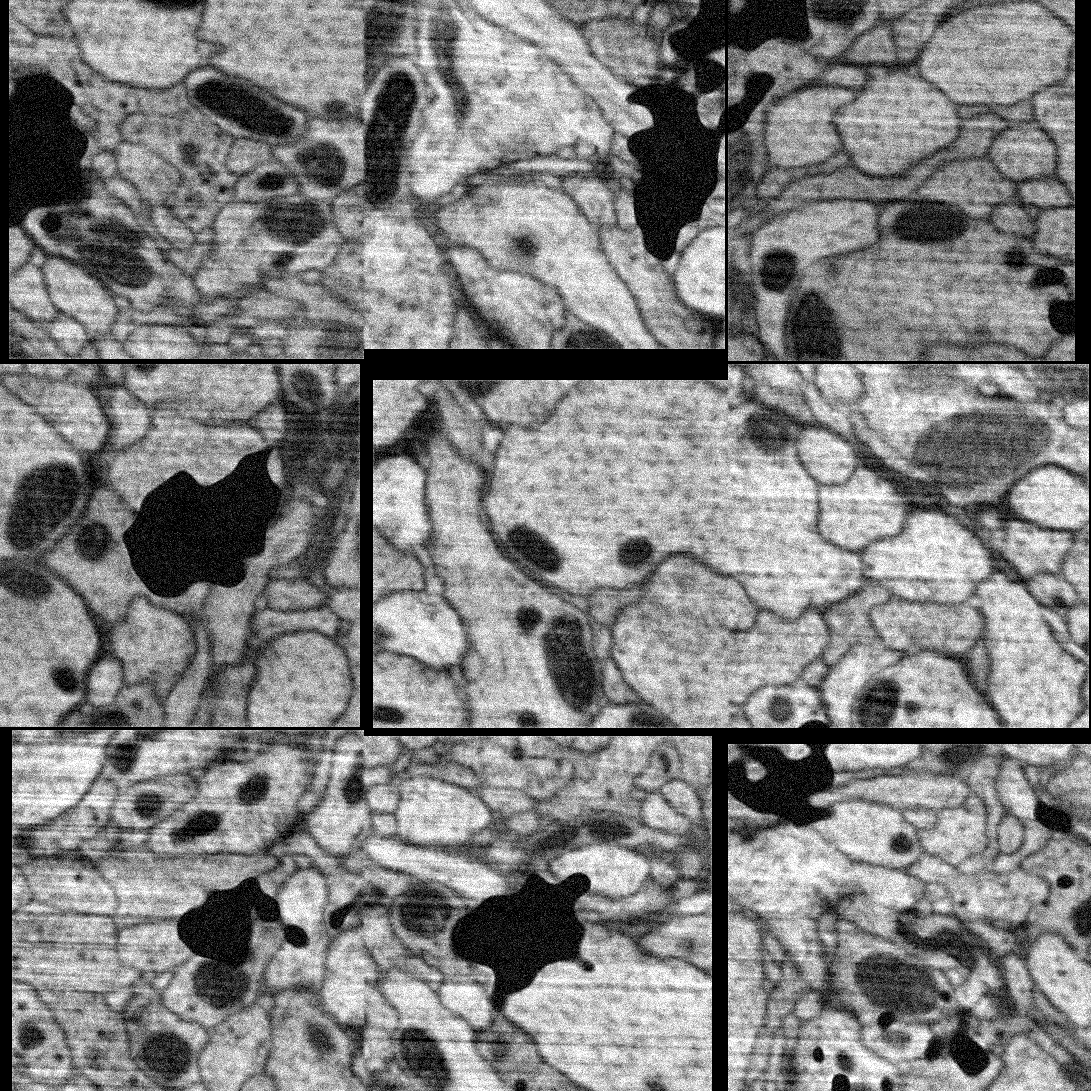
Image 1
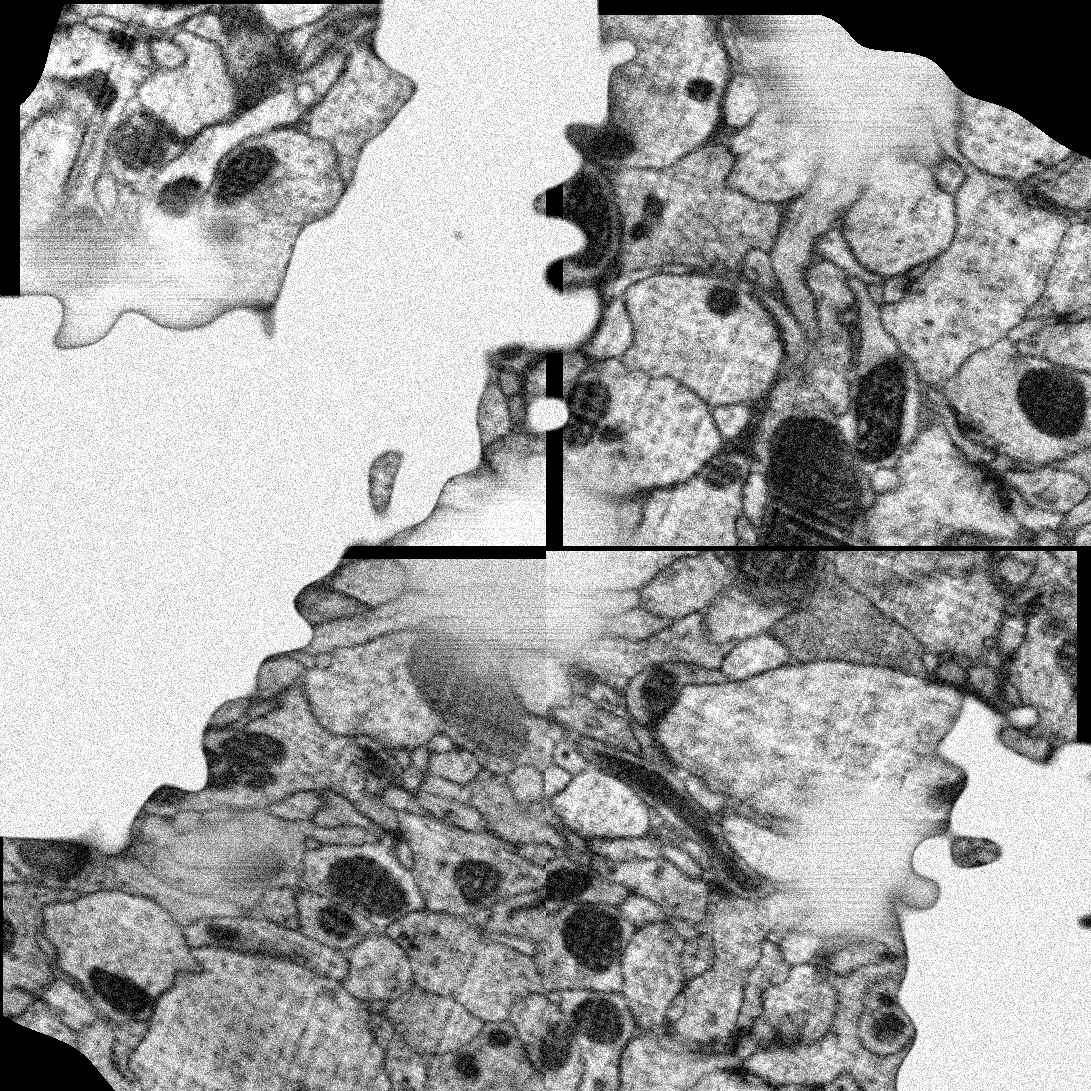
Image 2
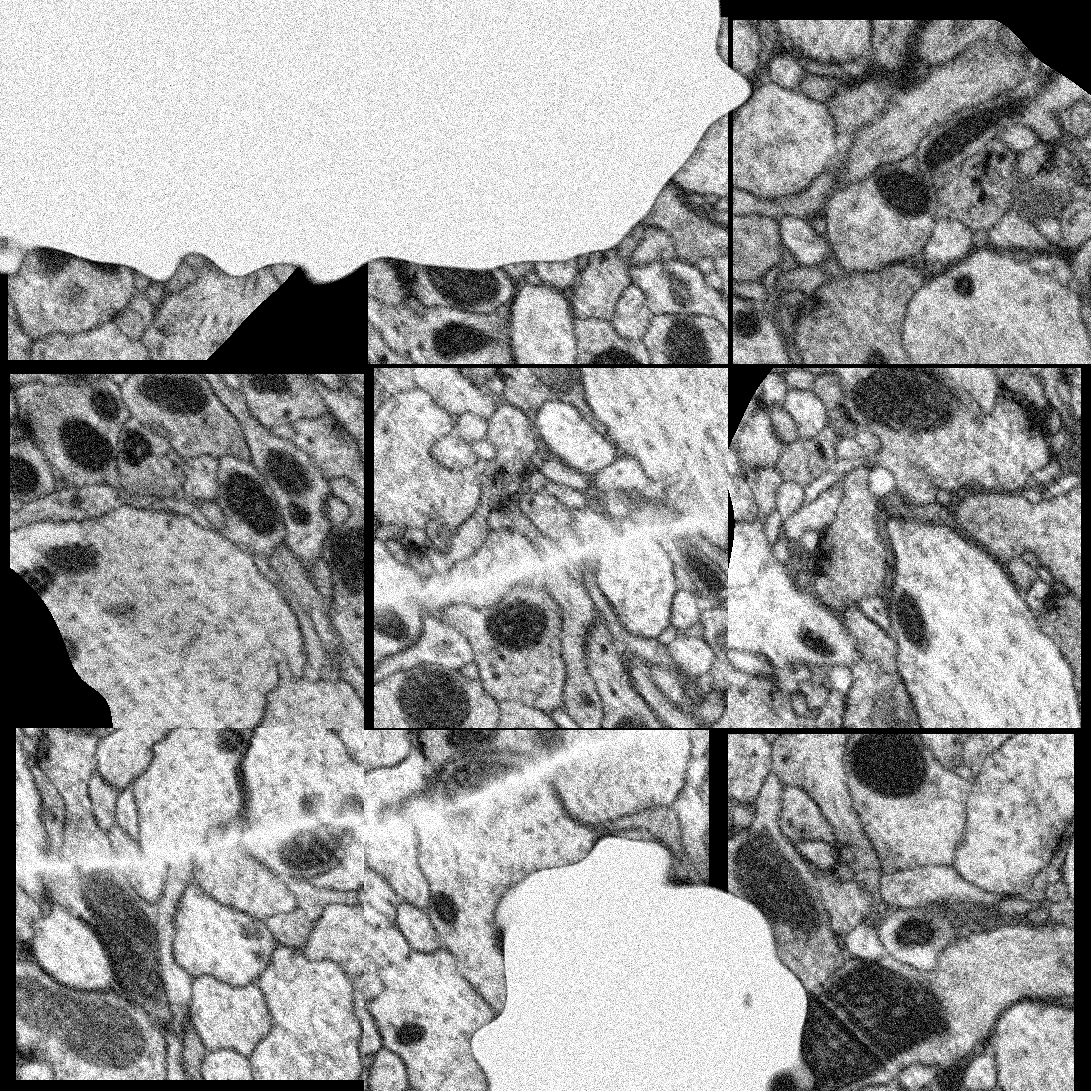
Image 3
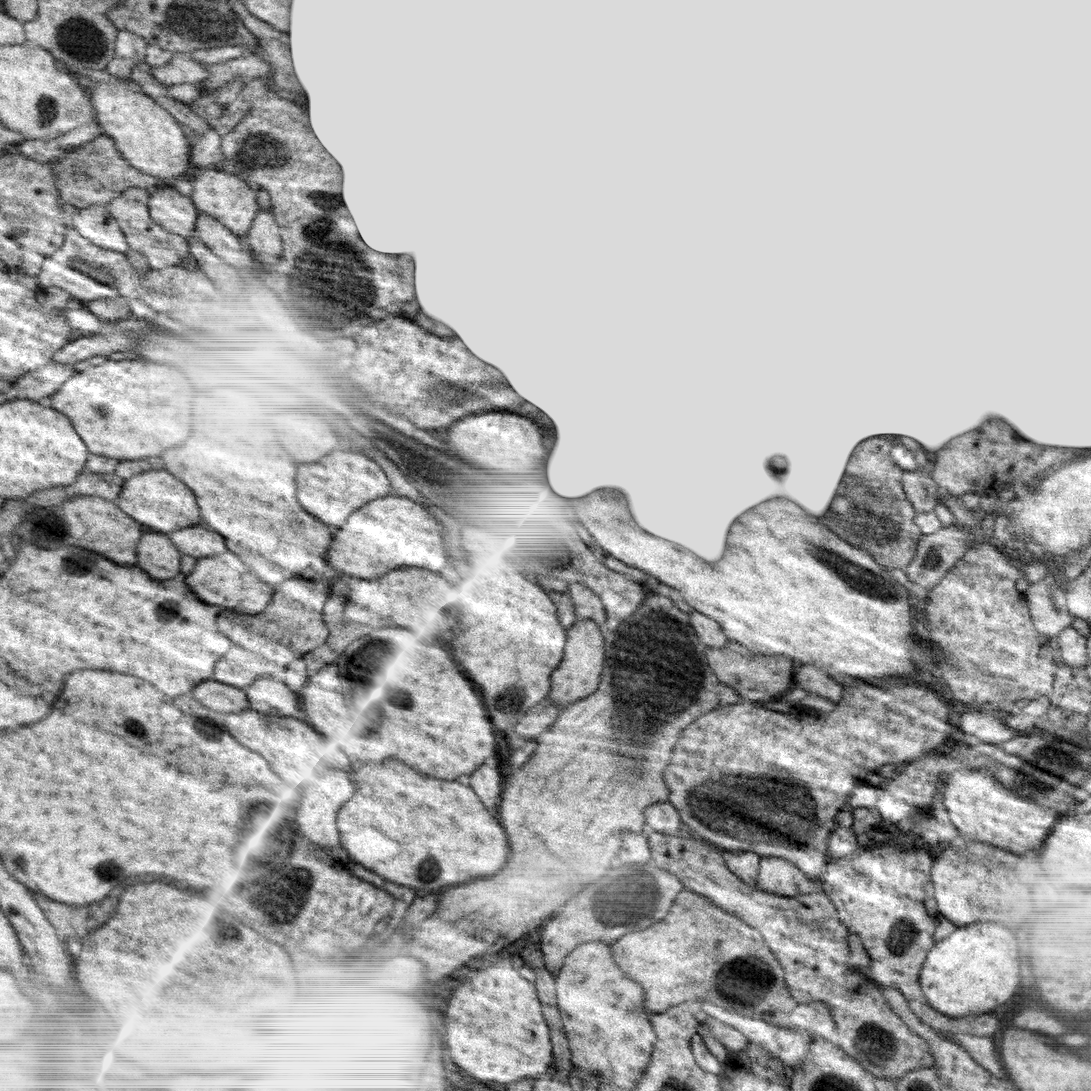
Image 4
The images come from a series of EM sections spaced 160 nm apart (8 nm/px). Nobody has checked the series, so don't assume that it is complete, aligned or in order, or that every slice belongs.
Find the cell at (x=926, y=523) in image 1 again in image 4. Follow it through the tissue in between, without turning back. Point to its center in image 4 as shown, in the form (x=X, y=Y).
(x=390, y=532)

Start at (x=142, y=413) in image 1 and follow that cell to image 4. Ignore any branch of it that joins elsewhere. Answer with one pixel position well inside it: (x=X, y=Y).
(x=317, y=809)

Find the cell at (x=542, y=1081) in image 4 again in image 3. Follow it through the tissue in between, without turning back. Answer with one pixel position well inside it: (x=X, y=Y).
(x=786, y=71)

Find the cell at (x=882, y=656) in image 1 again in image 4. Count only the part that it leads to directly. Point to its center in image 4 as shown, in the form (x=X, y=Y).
(x=320, y=699)

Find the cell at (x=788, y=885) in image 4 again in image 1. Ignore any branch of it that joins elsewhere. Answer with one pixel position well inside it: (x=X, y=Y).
(x=590, y=193)

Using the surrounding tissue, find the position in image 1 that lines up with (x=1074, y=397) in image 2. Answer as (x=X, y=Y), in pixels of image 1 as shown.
(x=539, y=262)

